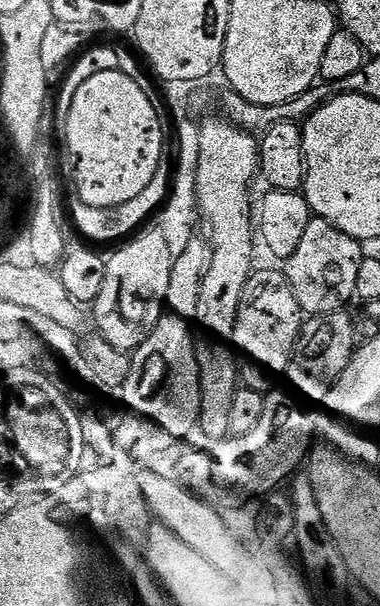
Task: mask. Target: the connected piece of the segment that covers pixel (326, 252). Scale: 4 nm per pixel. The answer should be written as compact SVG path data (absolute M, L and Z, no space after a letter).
M317 218L308 222L308 230L304 230L300 246L296 246L296 252L284 262L292 294L296 294L296 302L303 313L319 316L325 312L337 312L345 309L349 300L355 299L357 271L364 258L362 248L359 241L332 226L332 222Z

